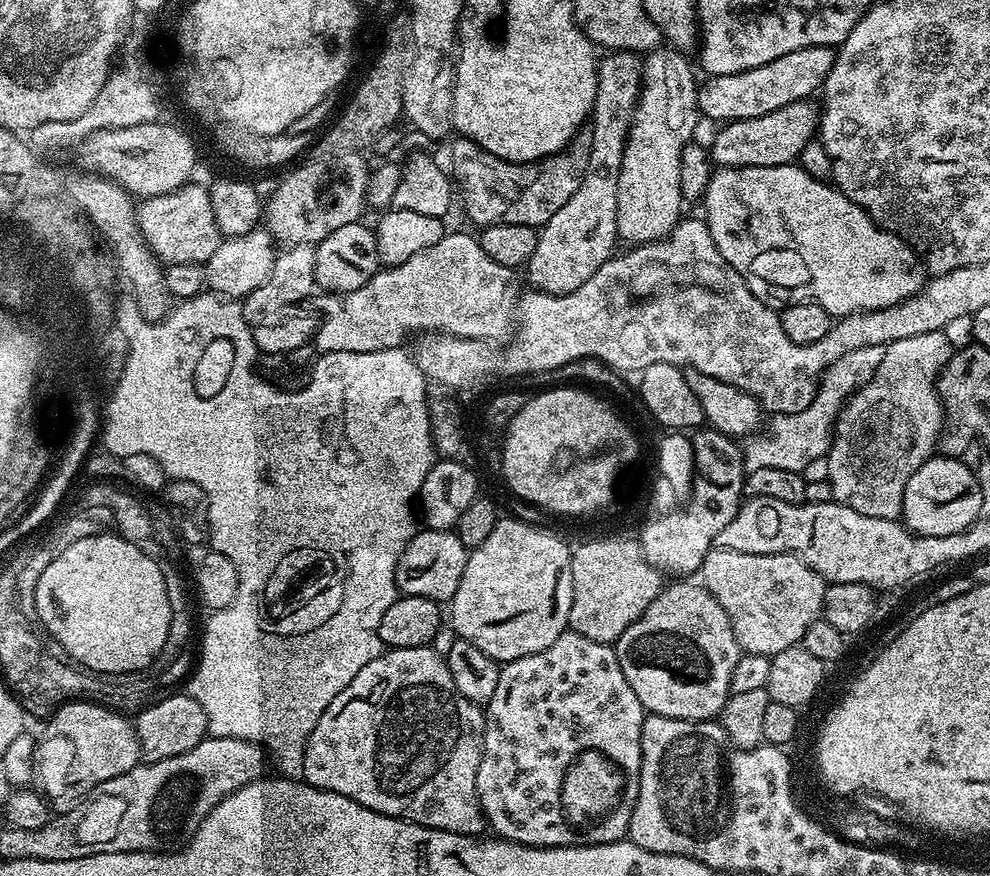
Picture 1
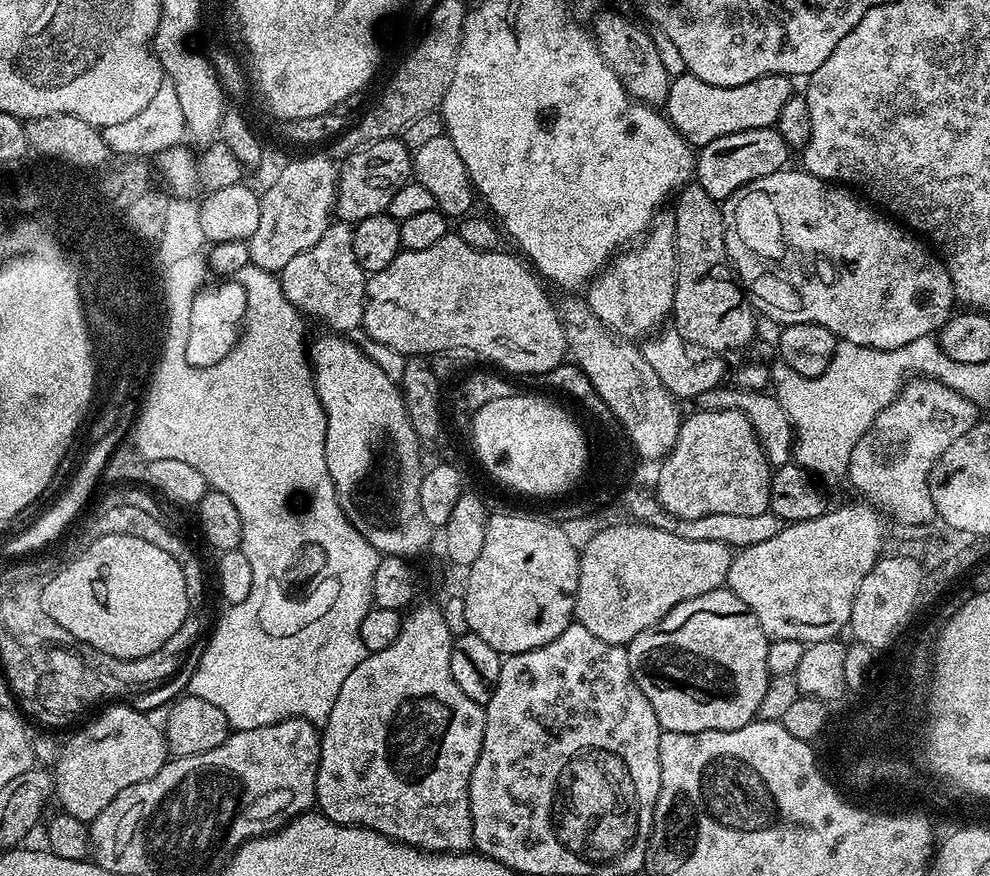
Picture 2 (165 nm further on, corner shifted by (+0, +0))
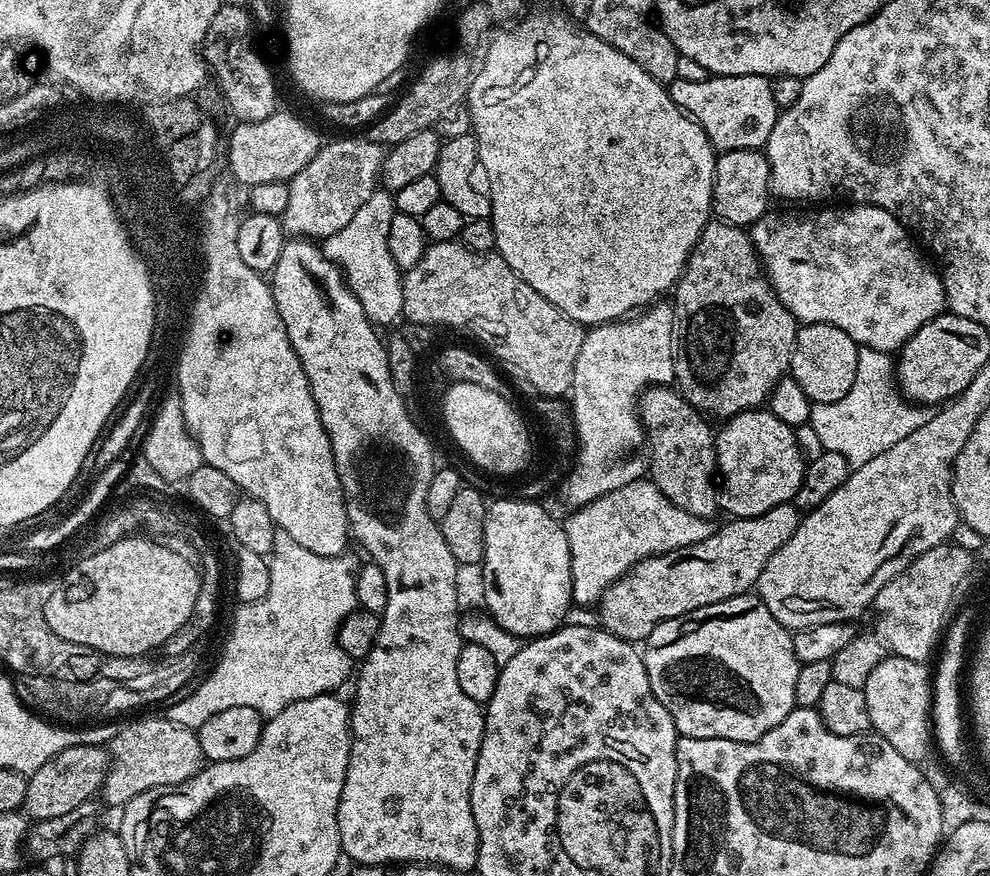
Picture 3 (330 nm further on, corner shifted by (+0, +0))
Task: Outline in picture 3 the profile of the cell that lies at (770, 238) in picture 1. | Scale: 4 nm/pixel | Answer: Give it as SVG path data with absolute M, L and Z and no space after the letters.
M855 202L847 205L849 208L828 208L832 206L820 206L817 212L804 212L801 216L795 216L792 212L776 213L775 210L769 211L756 224L751 225L750 235L752 244L756 247L756 252L760 256L760 263L764 265L764 271L768 274L768 281L772 283L776 296L790 310L790 314L795 316L797 321L806 324L829 324L838 326L838 330L846 330L850 338L857 344L866 348L873 348L879 352L895 353L904 347L908 339L922 326L926 326L935 316L941 315L946 308L946 297L944 295L944 281L941 273L934 270L920 257L921 249L912 245L913 237L909 229L901 224L898 217L882 210L873 204L857 204Z

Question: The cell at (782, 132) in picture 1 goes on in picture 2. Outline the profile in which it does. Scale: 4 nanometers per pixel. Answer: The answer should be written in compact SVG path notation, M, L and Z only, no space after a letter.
M759 128L758 130L742 130L738 134L726 134L722 138L714 138L714 142L703 145L696 156L695 183L698 183L717 202L723 202L733 196L739 188L754 182L754 178L766 178L766 174L774 174L785 167L790 149L782 134L775 128Z

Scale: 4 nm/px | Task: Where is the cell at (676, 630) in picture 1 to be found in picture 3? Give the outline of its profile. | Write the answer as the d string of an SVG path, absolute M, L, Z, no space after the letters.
M745 594L734 598L726 598L722 602L707 604L698 610L688 612L685 616L662 622L649 634L648 639L643 641L642 655L646 666L646 674L650 678L650 690L654 690L654 698L658 698L658 702L662 702L662 706L666 706L666 710L680 736L722 738L730 742L755 744L758 738L762 738L762 734L774 730L774 726L778 726L778 722L787 718L792 709L796 707L794 686L798 683L798 670L801 662L794 654L792 632L784 628L782 622L778 622L778 618L774 618L774 614L770 614L770 610L766 610L766 602L762 602L759 595Z

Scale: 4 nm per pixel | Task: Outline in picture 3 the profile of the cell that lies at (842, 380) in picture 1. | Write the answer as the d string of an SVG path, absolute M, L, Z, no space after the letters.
M861 347L854 386L846 390L846 398L829 404L812 404L810 423L822 442L825 452L842 454L849 469L866 466L870 458L878 458L890 446L910 438L918 426L926 426L934 415L933 409L909 402L902 395L894 379L894 360L887 352Z

